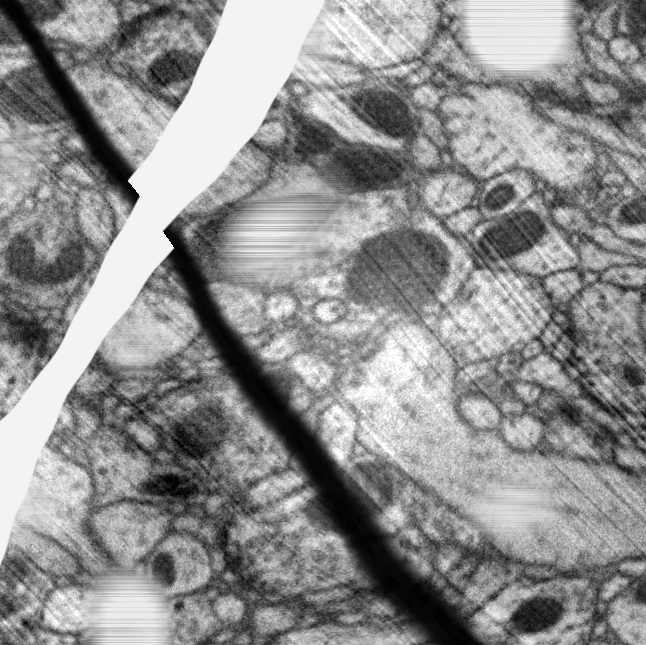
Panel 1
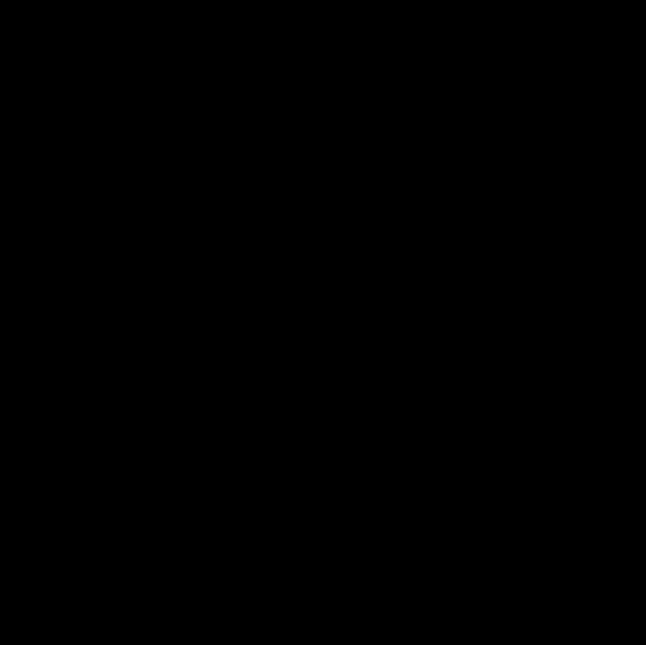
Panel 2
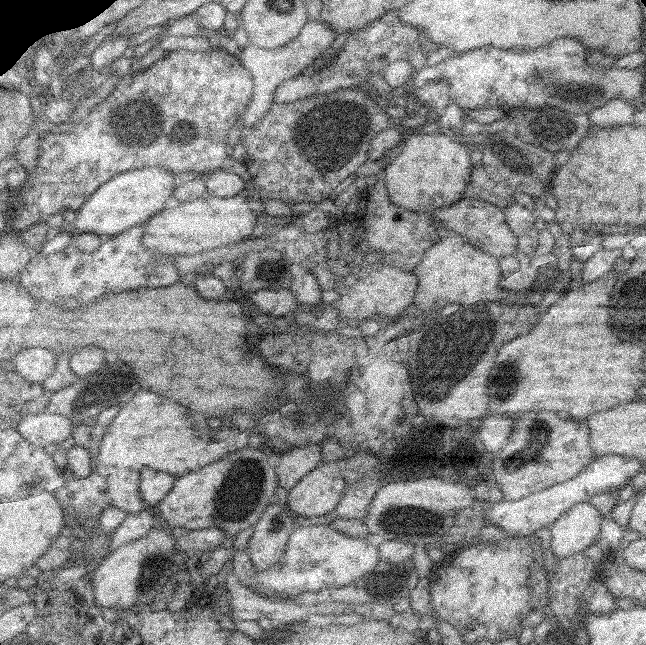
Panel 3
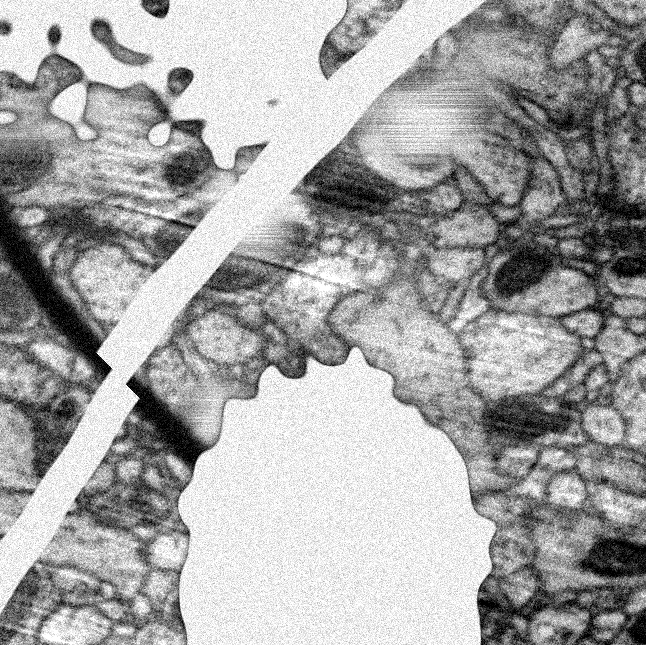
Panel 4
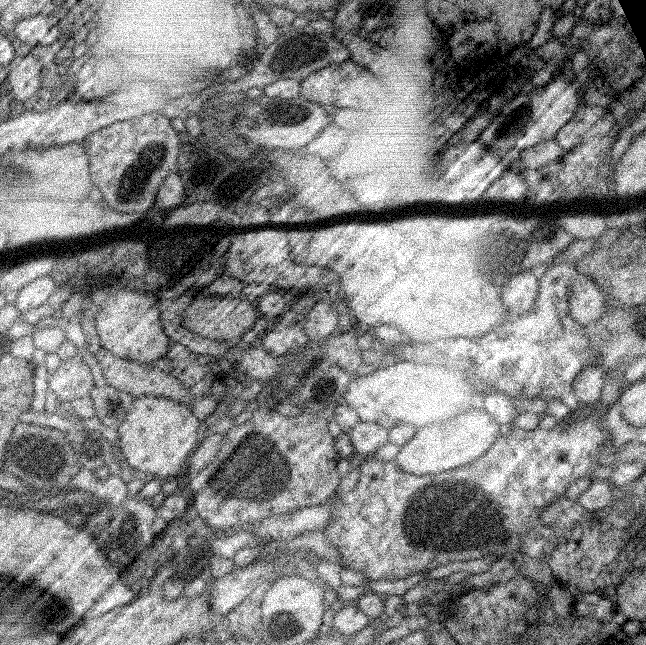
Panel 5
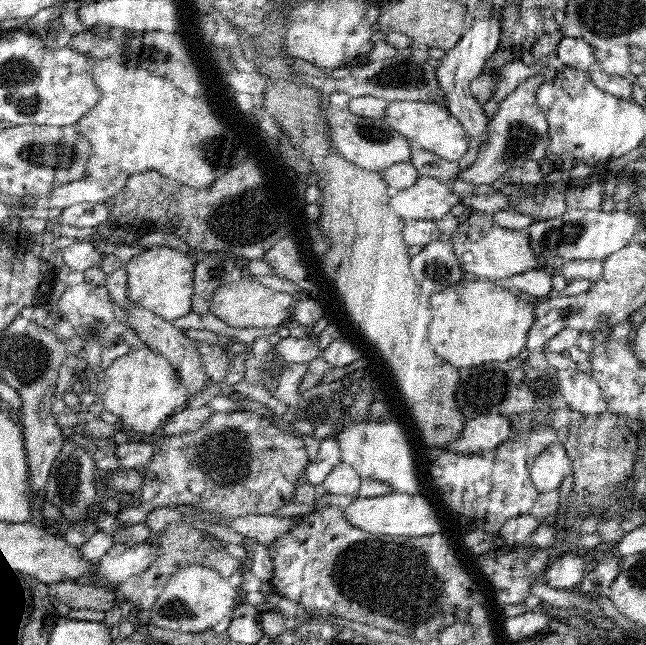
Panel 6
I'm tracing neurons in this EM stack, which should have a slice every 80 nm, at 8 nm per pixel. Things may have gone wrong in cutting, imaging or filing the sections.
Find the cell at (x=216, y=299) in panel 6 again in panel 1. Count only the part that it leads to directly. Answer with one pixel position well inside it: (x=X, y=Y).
(x=233, y=308)

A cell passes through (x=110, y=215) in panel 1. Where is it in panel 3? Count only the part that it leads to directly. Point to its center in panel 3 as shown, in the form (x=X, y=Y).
(x=482, y=225)

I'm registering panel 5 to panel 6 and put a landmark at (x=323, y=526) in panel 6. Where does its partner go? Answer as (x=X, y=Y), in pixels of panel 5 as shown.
(x=374, y=492)

